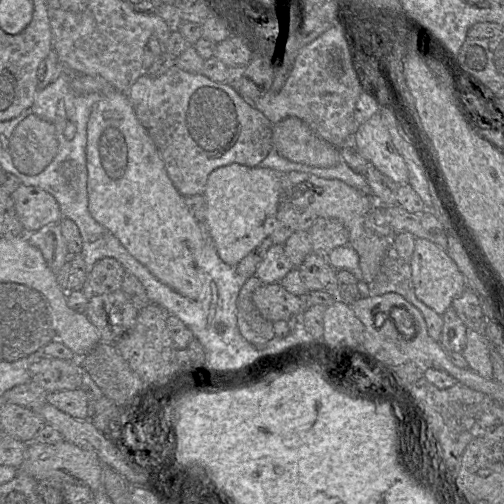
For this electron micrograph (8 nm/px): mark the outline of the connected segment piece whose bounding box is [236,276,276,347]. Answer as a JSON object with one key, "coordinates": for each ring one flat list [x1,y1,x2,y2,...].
{"coordinates":[[256,276,246,280,236,301,237,327,242,337,255,347,263,347,276,335,274,323,267,320,253,303,253,292,263,284]]}

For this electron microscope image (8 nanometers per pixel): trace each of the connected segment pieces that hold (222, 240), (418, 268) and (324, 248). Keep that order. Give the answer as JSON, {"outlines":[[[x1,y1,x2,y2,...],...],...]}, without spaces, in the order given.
{"outlines":[[[236,163,221,166,208,176,202,226,227,265,235,267,272,233,281,202,281,179,282,174,273,169]],[[416,238,415,249,410,260,410,265,416,296,427,306,435,310,439,315,443,315,446,310,452,306,453,300,461,295,466,289,465,279,453,259,448,255,447,251,428,239]],[[319,217,311,227,313,252,322,256,335,248,349,244,349,231,338,219]]]}

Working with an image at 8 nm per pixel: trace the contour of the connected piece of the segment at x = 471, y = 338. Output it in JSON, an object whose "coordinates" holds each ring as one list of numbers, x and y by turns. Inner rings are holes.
{"coordinates":[[467,328,466,344,461,353,466,359,469,369,483,378,493,379,489,340,484,335]]}

